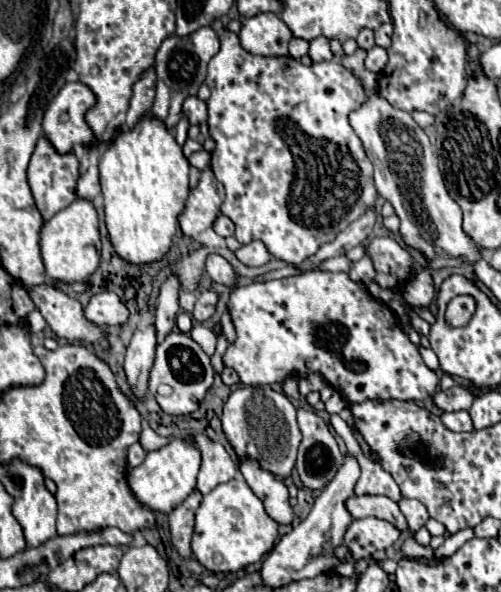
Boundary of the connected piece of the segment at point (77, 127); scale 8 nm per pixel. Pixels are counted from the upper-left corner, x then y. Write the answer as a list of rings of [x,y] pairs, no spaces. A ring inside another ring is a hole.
[[[68,82],[48,104],[46,112],[44,112],[44,118],[42,118],[42,130],[44,130],[44,136],[52,142],[52,146],[56,146],[56,152],[58,154],[66,154],[70,152],[76,144],[82,144],[82,146],[102,146],[102,144],[108,144],[110,140],[96,140],[92,128],[86,124],[86,118],[84,114],[96,104],[96,98],[94,94],[90,92],[88,86],[84,86],[82,82]]]

